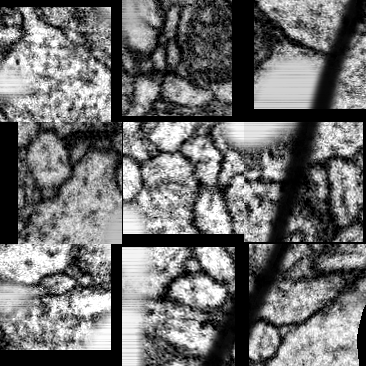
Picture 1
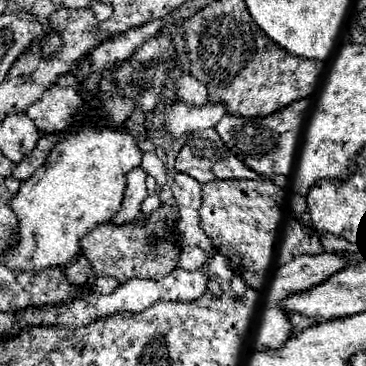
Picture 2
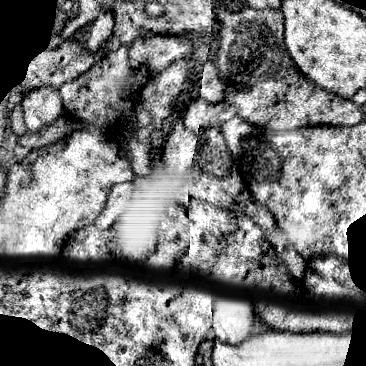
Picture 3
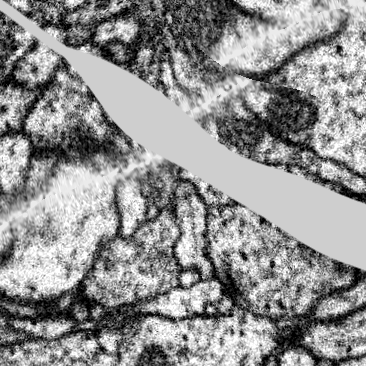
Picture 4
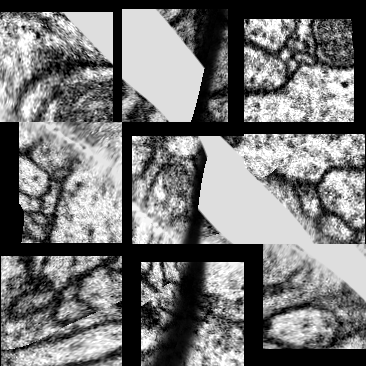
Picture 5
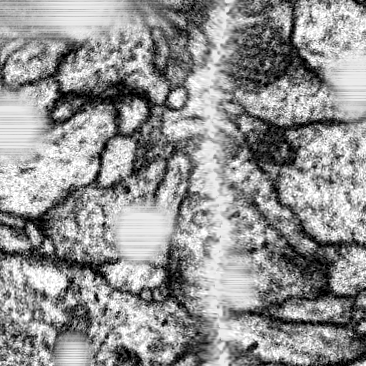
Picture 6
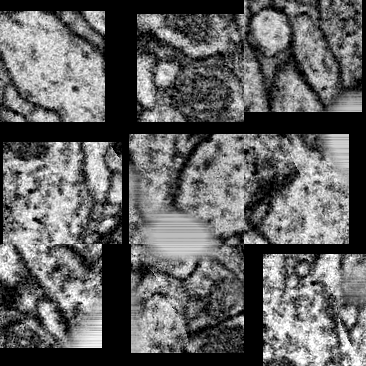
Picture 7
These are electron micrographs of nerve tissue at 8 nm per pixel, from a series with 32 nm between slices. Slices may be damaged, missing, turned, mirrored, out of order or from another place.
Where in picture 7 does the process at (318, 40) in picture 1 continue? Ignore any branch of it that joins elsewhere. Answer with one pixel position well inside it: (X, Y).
(226, 185)

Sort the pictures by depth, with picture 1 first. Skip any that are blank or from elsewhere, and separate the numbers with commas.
1, 6, 4, 3, 2, 7, 5

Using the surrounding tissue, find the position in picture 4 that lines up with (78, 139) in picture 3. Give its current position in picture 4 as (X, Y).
(58, 170)

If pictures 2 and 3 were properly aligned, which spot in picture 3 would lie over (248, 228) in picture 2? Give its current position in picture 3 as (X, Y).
(212, 258)

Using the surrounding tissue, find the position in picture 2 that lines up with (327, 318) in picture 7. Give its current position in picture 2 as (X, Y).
(90, 333)

